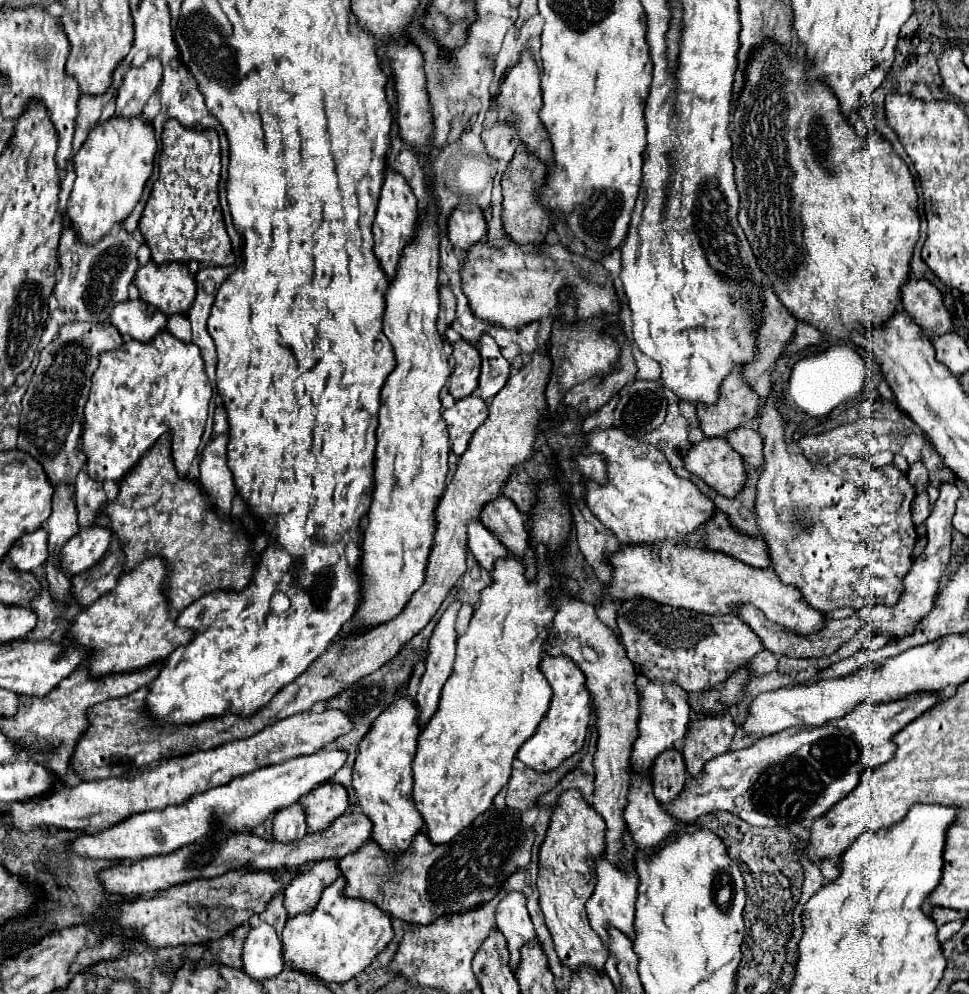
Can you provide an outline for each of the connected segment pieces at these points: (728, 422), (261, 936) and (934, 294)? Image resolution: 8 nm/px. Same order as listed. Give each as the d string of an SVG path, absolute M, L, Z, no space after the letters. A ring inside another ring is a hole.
M734 370L720 390L720 400L714 406L696 406L700 428L708 438L726 438L734 428L750 424L758 416L758 394L746 384L742 372Z
M260 924L252 928L246 936L242 950L242 970L252 978L276 976L284 970L282 942L270 924Z
M908 280L902 286L902 304L914 322L932 336L940 336L952 330L950 312L944 306L940 290L932 282Z

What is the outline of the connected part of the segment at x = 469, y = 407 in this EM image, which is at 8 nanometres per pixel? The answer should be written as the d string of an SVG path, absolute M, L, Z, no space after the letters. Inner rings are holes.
M472 394L468 398L462 398L452 408L444 410L442 418L448 426L450 446L456 456L464 454L464 450L468 448L470 436L482 424L482 420L486 420L486 416L488 416L488 406L480 398L480 394Z

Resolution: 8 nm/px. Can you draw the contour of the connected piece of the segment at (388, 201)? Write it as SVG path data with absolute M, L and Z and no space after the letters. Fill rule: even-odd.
M386 168L384 184L380 190L380 200L378 200L378 212L376 212L372 230L374 230L374 252L382 264L388 280L394 278L402 248L414 238L416 220L418 220L418 202L416 202L416 196L414 196L410 184L406 184L406 180L402 180L402 176L398 176L398 172L390 172L390 168Z

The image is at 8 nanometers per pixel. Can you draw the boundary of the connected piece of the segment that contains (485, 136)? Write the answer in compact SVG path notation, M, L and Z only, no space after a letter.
M496 122L492 128L486 128L482 132L482 140L484 140L488 154L494 160L502 160L506 164L510 164L514 150L520 144L516 128L512 124L504 124L504 122Z

